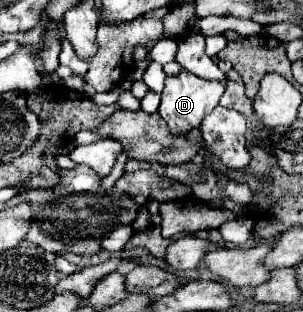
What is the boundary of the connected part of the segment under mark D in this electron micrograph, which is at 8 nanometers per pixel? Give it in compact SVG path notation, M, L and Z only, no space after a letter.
M181 70L177 76L169 76L165 80L165 88L161 92L161 104L159 104L159 116L167 122L169 130L173 134L185 134L201 124L201 120L213 112L213 108L219 104L219 98L223 96L225 86L221 82L203 80L187 70Z

